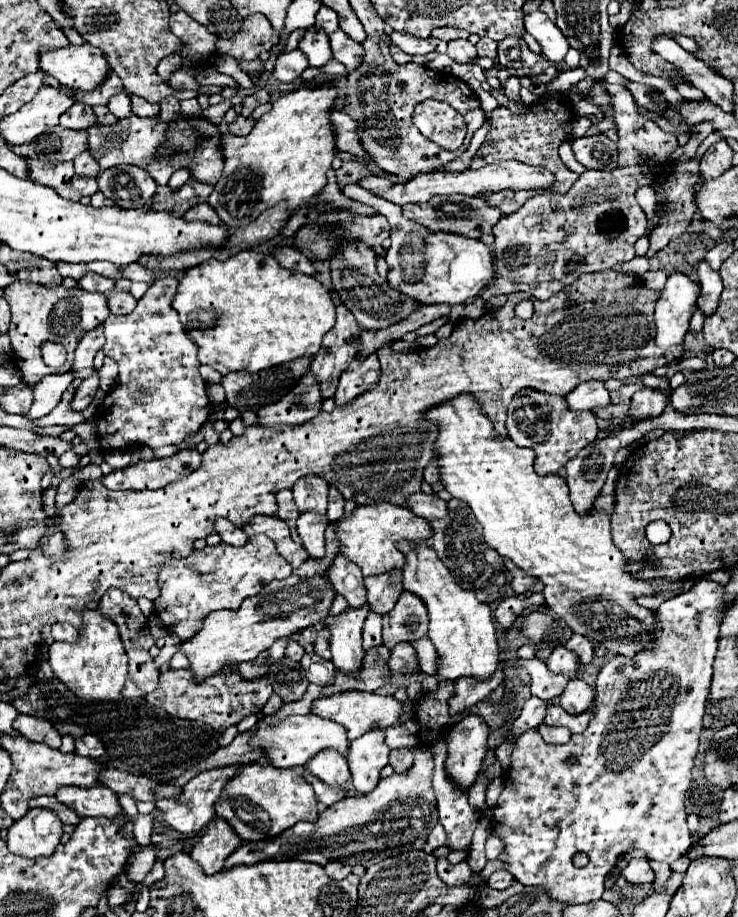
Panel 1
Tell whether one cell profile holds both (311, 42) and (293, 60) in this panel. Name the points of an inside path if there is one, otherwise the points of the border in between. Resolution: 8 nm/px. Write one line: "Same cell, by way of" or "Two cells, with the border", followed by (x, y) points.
Two cells, with the border (298, 48), (300, 51), (302, 51), (304, 55), (306, 55), (311, 66)

